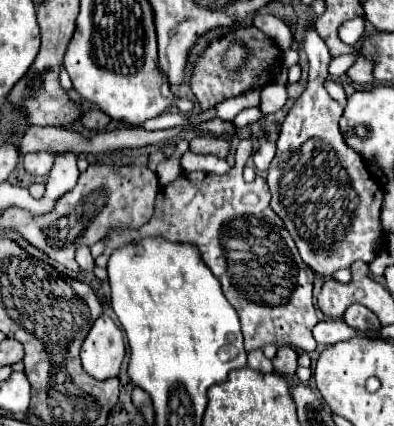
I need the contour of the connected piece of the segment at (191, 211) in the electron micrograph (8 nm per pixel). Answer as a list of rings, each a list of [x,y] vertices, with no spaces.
[[[242,139],[235,151],[235,168],[231,168],[229,174],[183,172],[157,194],[155,214],[141,230],[121,228],[107,234],[107,246],[95,264],[107,268],[113,250],[151,236],[193,244],[207,268],[219,278],[227,300],[237,310],[247,352],[261,350],[265,344],[287,344],[305,352],[315,352],[317,342],[311,334],[311,328],[317,324],[313,272],[301,260],[281,218],[271,210],[271,194],[265,178],[257,176],[251,184],[243,180],[247,157],[252,154],[251,141]]]

